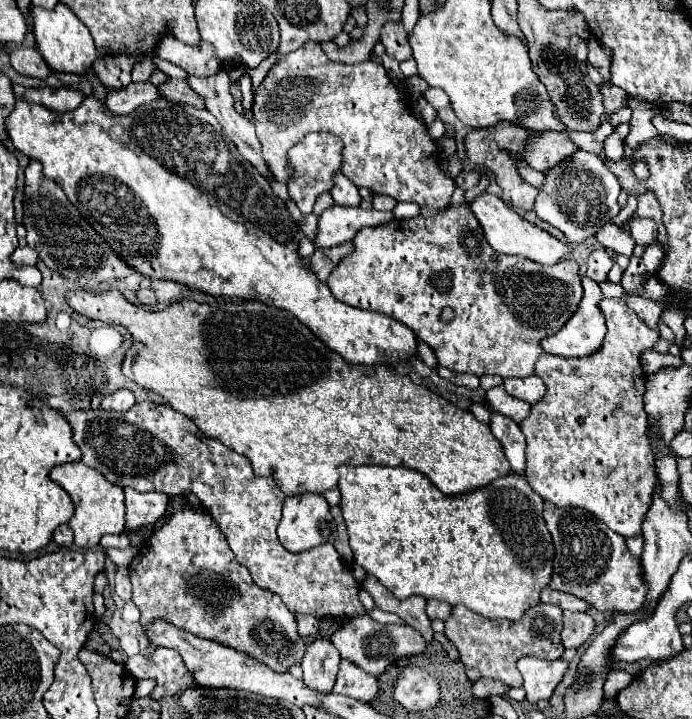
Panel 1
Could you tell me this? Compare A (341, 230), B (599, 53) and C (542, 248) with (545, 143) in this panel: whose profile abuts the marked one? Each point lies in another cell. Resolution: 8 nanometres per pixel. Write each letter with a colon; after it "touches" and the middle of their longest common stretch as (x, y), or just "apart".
A: apart
B: apart
C: apart

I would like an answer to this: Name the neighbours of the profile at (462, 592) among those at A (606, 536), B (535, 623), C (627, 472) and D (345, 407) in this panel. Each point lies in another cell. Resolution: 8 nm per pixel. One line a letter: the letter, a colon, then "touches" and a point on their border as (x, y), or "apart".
A: touches (551, 541)
B: touches (491, 618)
C: touches (532, 488)
D: touches (420, 472)

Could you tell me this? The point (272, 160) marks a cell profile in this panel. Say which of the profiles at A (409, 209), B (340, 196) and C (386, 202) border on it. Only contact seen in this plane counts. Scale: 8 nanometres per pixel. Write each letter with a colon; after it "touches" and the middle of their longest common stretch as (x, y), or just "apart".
A: touches (410, 202)
B: touches (350, 179)
C: touches (387, 195)

